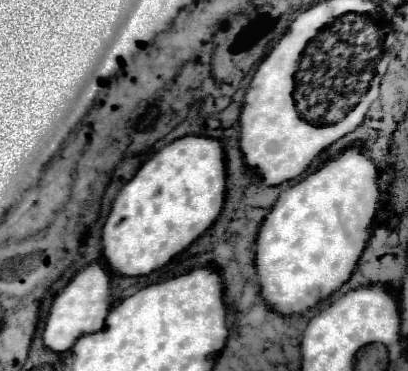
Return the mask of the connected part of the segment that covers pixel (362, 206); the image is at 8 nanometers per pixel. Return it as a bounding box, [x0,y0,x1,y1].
[255,149,377,315]

